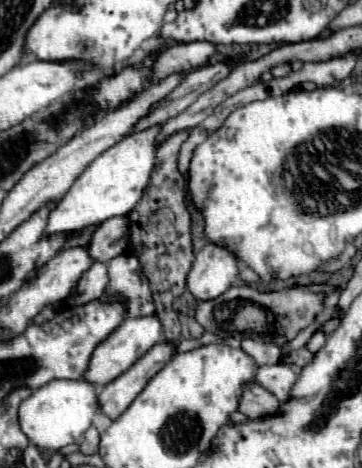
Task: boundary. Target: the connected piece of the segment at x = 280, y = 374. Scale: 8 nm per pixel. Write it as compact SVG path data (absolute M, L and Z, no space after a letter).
M278 362L278 364L264 364L264 366L258 366L256 372L254 372L254 380L258 384L262 384L262 388L266 388L268 392L274 392L274 396L278 396L278 400L288 400L288 392L296 380L296 372Z

